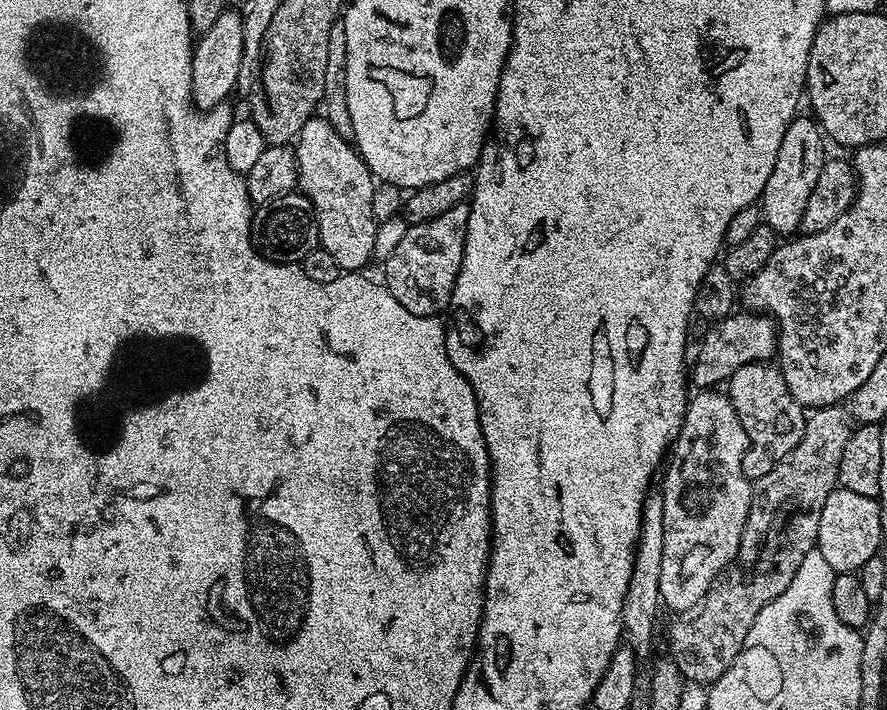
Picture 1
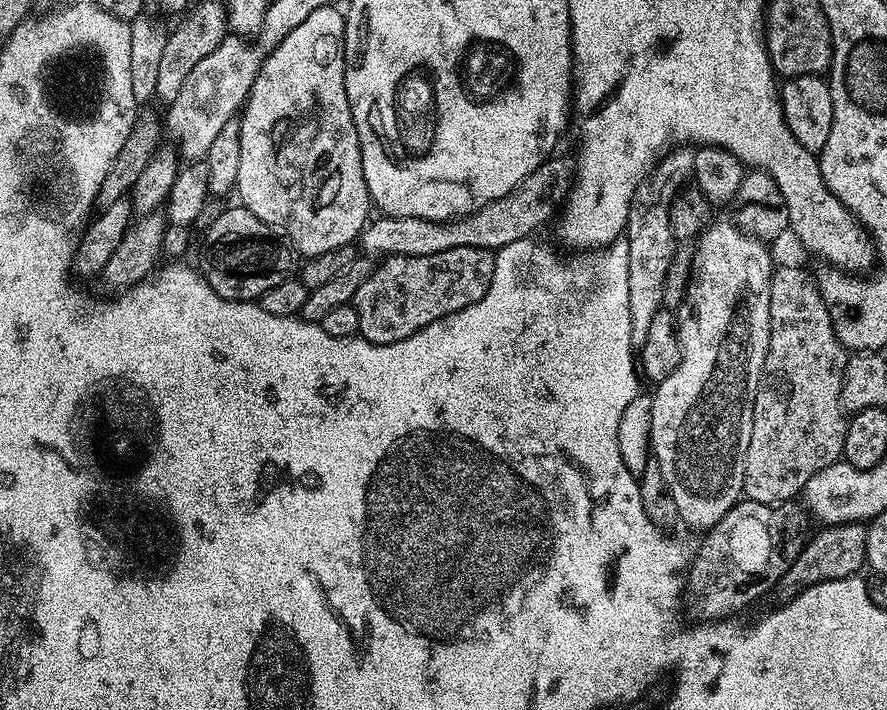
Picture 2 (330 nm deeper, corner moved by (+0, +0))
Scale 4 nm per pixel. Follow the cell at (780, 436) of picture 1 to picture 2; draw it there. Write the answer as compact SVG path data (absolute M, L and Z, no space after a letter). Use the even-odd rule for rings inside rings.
M788 264L785 268L777 267L772 274L772 285L770 286L770 346L766 354L766 362L762 366L760 375L760 385L756 391L756 401L754 402L754 422L752 423L752 433L750 434L750 446L746 450L746 462L744 463L744 496L754 502L763 504L777 505L785 502L792 502L803 493L806 482L814 478L826 466L837 463L844 454L844 439L848 429L848 420L846 419L846 409L840 402L842 394L842 382L844 381L844 371L848 365L850 355L849 349L845 348L839 337L836 336L836 330L832 325L830 310L820 293L820 285L808 272L803 272L800 268Z

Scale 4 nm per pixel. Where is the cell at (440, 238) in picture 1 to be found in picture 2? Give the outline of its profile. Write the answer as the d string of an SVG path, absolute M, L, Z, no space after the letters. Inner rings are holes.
M462 246L421 257L389 255L383 262L375 265L366 282L358 287L354 307L358 314L359 335L375 344L389 344L402 338L410 338L410 334L430 326L430 322L478 302L478 298L486 294L493 274L494 252L490 249Z

